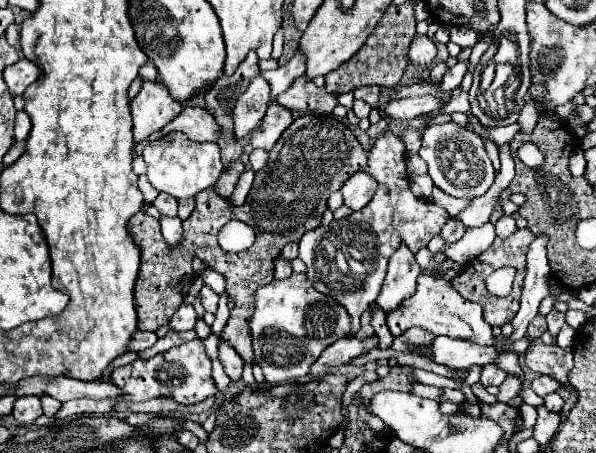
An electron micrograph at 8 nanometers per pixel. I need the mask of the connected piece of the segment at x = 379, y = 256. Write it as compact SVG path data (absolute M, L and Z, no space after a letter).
M383 132L375 140L373 148L369 150L369 162L367 162L365 172L377 180L377 192L371 198L371 202L363 210L353 212L351 216L347 216L343 220L333 220L327 226L319 226L319 228L303 234L303 238L299 242L299 258L307 264L307 278L311 278L311 282L315 282L315 290L339 300L339 304L347 308L347 312L351 316L351 324L353 324L351 336L359 330L361 314L375 302L375 298L381 290L381 282L387 274L387 262L389 262L391 254L401 244L407 244L411 248L411 252L417 254L421 248L425 248L429 244L429 240L433 236L437 236L441 232L441 228L449 220L449 214L443 208L439 208L435 202L417 198L411 192L407 170L405 170L405 144L393 132Z

